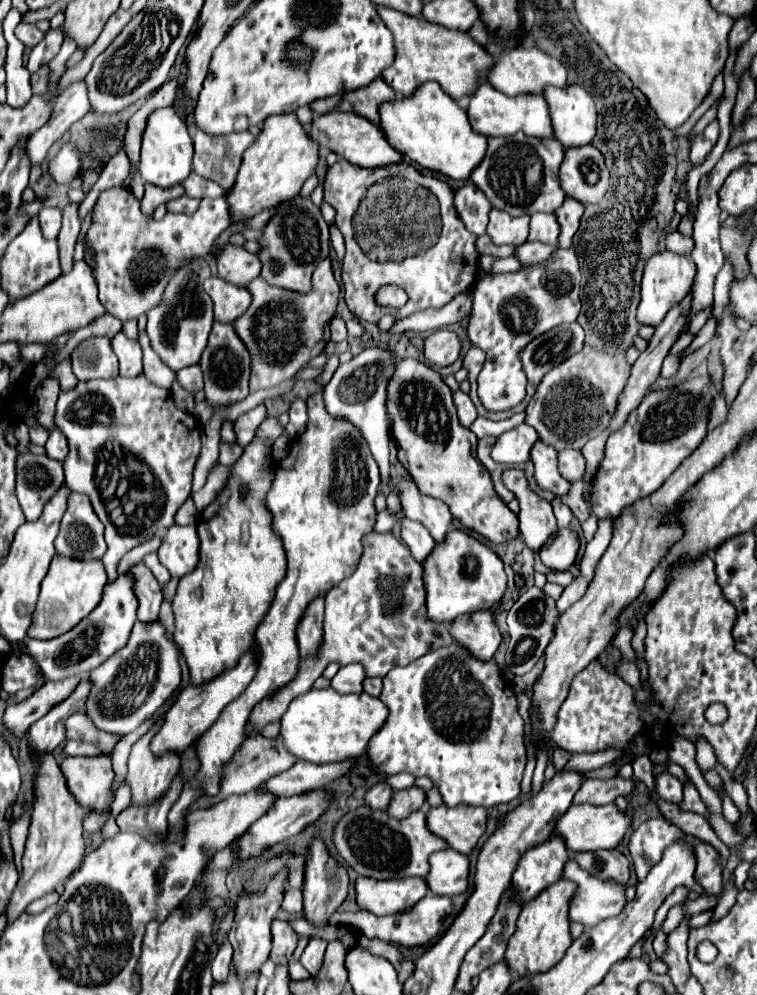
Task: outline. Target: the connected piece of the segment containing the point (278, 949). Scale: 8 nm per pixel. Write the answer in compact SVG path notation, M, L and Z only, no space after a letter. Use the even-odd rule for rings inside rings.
M272 920L272 952L270 960L276 964L278 960L290 960L298 942L298 934L292 930L290 922L286 920Z

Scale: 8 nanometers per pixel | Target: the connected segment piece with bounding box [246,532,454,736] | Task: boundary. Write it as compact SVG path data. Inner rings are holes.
M370 532L362 538L362 546L364 550L354 574L326 594L324 636L316 654L300 658L298 674L254 706L246 736L262 734L268 726L266 722L278 722L288 704L296 696L308 692L330 662L338 662L340 666L358 662L364 666L366 676L382 678L390 668L406 666L426 652L454 642L446 624L434 624L426 616L422 566L410 556L410 550L392 532Z

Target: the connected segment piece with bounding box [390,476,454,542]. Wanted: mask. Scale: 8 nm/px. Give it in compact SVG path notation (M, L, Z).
M400 476L392 478L390 488L392 486L400 490L400 504L406 518L420 522L436 542L444 542L446 534L454 528L454 516L448 506L442 504L442 500L422 494L414 482L406 482Z

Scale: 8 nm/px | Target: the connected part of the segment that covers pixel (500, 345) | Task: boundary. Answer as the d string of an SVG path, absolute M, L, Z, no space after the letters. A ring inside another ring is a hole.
M556 248L548 260L512 274L486 274L484 280L476 284L468 338L474 346L486 352L486 364L478 376L478 394L488 410L500 412L514 408L524 400L526 376L518 352L550 328L564 322L576 322L580 312L578 292L580 268L572 248Z

